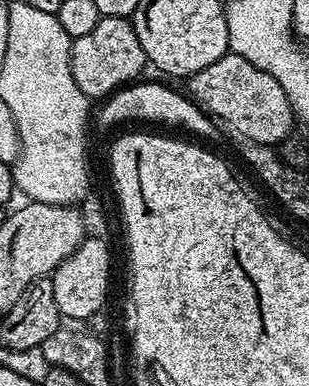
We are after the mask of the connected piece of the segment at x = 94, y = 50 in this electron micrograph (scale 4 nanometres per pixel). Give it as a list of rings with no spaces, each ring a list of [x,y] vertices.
[[[102,17],[88,35],[72,38],[72,42],[71,75],[87,98],[108,98],[122,87],[136,82],[142,76],[140,73],[147,69],[139,35],[135,35],[135,27],[128,17]]]

